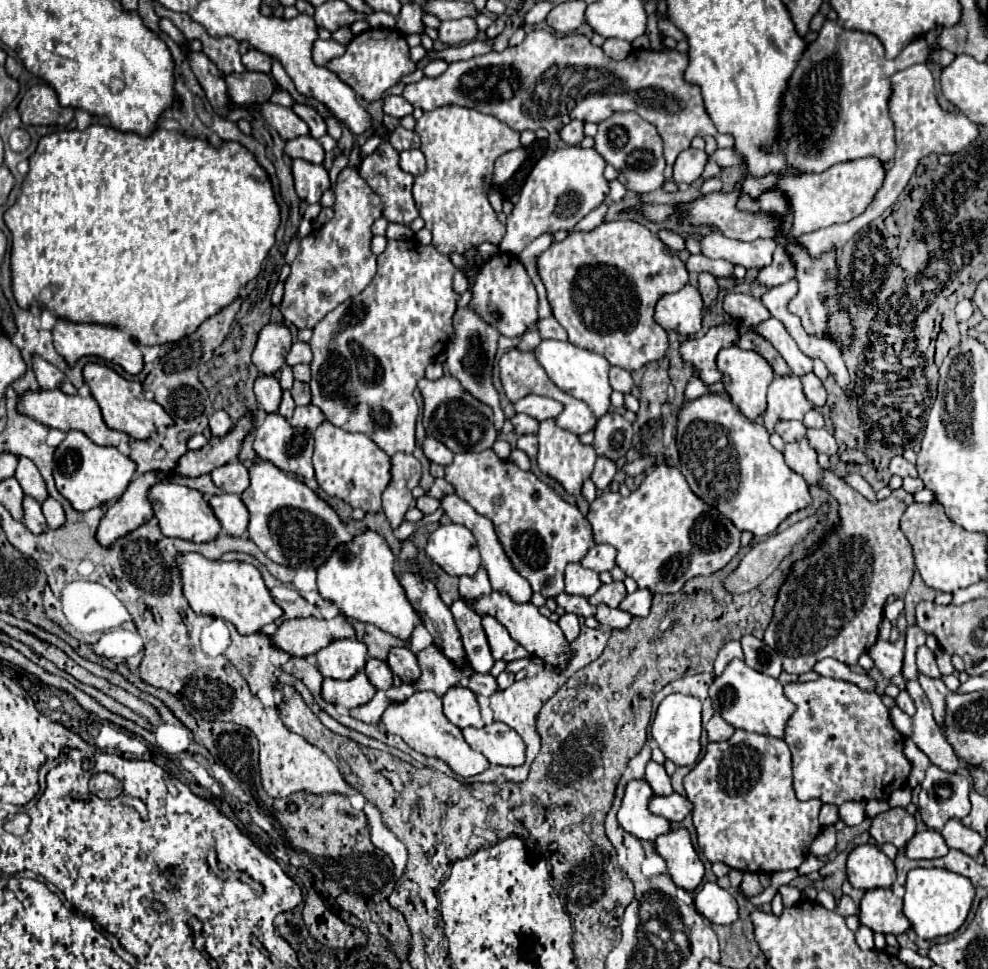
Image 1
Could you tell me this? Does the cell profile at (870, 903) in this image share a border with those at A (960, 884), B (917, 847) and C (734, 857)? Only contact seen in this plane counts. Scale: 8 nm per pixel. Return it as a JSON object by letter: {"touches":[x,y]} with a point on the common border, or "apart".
{"A":{"touches":[905,914]},"B":"apart","C":"apart"}

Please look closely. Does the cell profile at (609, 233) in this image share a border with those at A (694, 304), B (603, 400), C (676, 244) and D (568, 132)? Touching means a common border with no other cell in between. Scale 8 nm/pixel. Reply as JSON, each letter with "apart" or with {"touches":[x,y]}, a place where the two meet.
{"A":{"touches":[657,302]},"B":{"touches":[591,351]},"C":{"touches":[665,244]},"D":"apart"}

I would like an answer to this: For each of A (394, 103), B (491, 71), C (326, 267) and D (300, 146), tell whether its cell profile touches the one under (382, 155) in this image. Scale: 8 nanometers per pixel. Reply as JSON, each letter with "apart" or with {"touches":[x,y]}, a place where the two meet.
{"A":"apart","B":"apart","C":{"touches":[371,189]},"D":"apart"}

